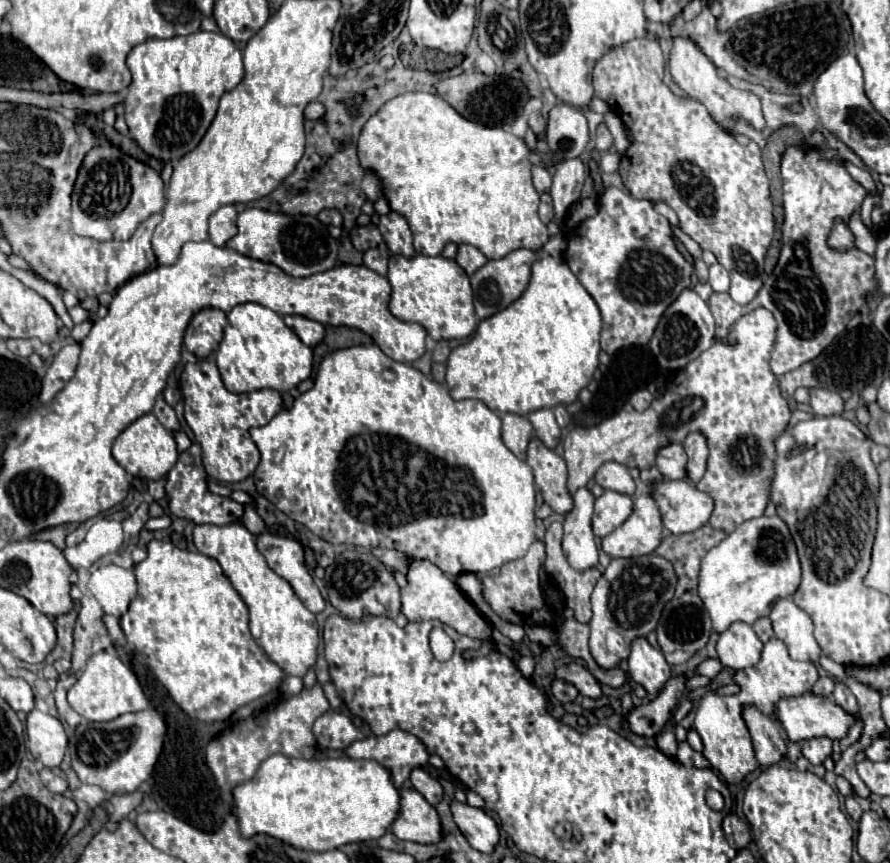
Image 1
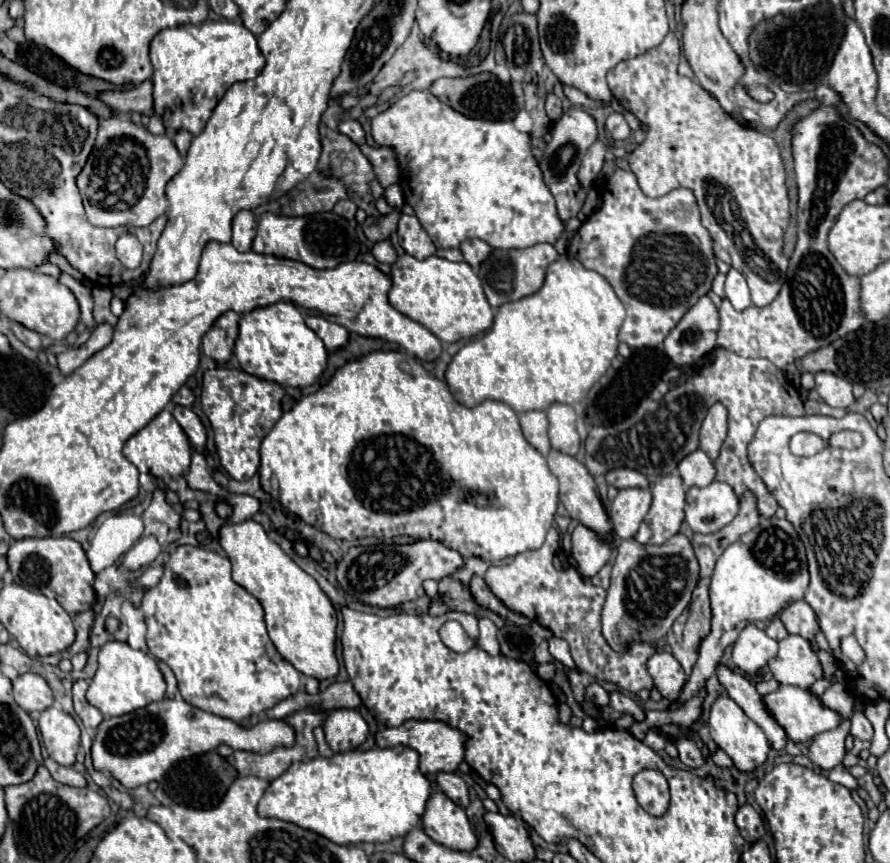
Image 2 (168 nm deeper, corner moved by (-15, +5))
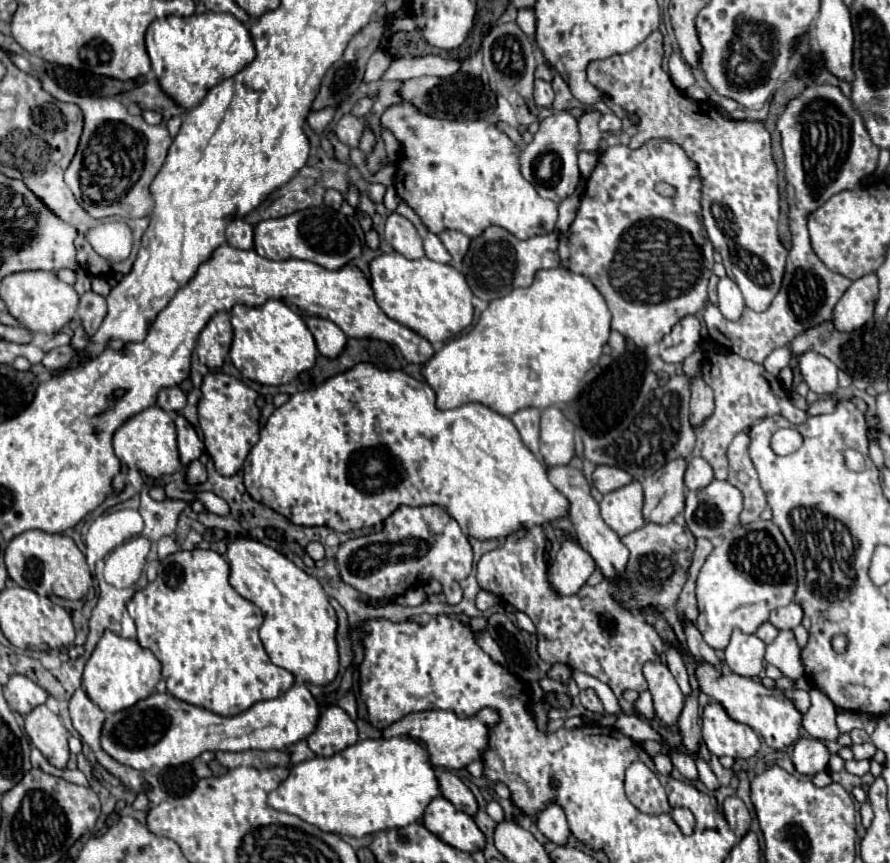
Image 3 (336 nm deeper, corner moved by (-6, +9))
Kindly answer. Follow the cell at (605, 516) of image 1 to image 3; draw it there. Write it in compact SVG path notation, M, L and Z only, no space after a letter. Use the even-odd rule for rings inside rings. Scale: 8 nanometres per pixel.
M633 481L621 489L615 489L601 499L601 515L605 523L619 535L633 533L645 525L641 517L643 507L643 487L639 481Z

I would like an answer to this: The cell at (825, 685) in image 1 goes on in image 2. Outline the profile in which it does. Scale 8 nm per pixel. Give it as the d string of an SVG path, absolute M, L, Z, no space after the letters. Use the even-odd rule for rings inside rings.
M834 683L832 687L828 687L824 691L824 695L820 697L822 705L836 711L842 719L850 717L852 715L852 709L854 709L854 697L850 695L846 683Z

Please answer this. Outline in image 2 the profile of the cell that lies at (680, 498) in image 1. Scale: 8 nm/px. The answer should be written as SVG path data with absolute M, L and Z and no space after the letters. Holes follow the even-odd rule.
M714 481L700 489L690 487L686 493L686 521L694 533L716 533L738 515L738 495L726 483Z

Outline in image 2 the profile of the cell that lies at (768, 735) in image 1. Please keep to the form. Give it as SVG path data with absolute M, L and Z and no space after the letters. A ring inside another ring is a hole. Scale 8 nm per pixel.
M718 663L716 667L716 677L720 681L720 685L726 689L728 697L734 699L742 711L760 725L760 729L766 733L768 741L772 743L774 749L784 749L786 745L786 733L784 729L780 729L780 725L776 725L776 721L770 717L770 713L764 709L762 697L758 695L758 691L754 689L754 685L744 677L734 673L730 667Z

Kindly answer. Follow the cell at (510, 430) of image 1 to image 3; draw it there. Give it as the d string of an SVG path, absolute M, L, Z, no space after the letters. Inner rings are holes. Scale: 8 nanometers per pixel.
M533 407L521 409L521 411L517 411L517 413L511 417L511 421L515 423L515 427L517 427L523 443L525 443L535 455L539 455L539 445L537 445L537 443L539 443L539 411L533 409Z

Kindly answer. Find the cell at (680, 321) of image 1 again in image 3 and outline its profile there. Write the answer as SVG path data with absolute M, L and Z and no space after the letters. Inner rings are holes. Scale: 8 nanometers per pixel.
M687 315L673 325L667 337L661 339L659 357L665 363L681 363L697 349L699 339L701 339L701 323L695 315Z

